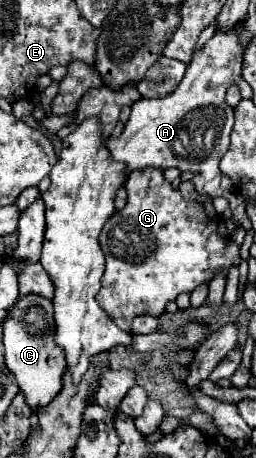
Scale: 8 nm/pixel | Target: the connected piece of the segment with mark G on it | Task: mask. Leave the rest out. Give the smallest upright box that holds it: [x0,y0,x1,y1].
[97,169,239,329]

